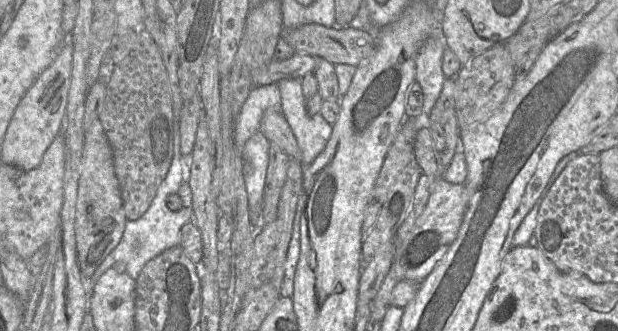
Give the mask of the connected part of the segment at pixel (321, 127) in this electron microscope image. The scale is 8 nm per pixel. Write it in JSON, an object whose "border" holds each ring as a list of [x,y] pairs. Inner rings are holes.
{"border":[[[287,78],[278,82],[281,94],[281,112],[290,125],[302,152],[302,164],[311,164],[325,149],[333,125],[319,113],[309,115],[300,78]]]}

